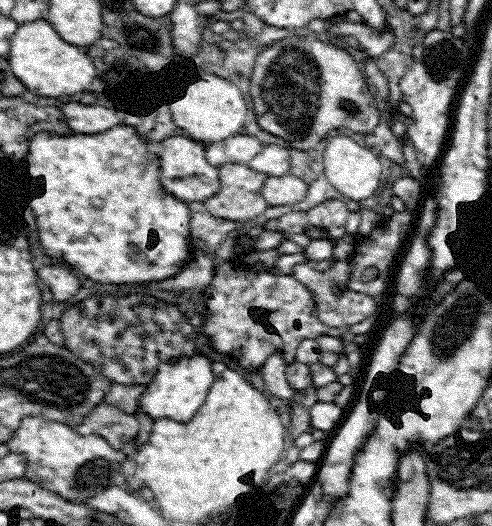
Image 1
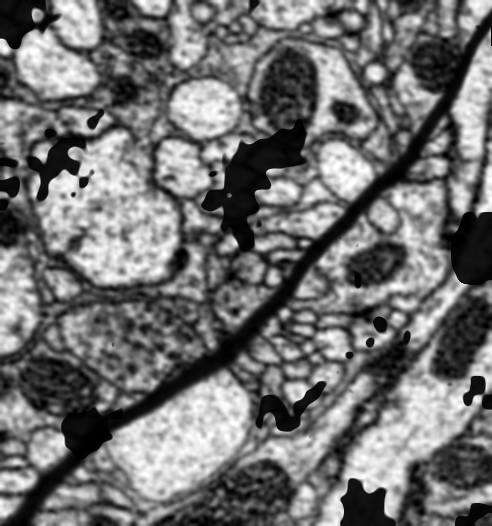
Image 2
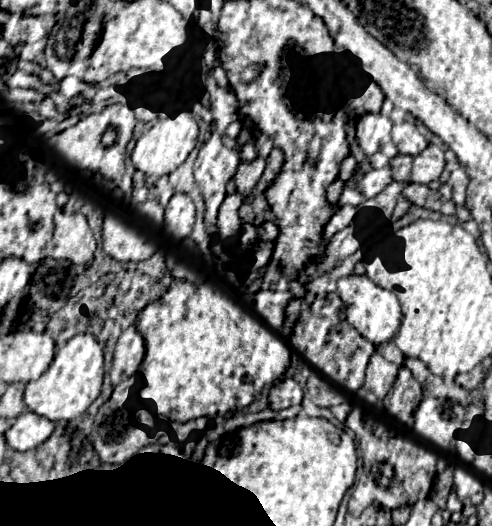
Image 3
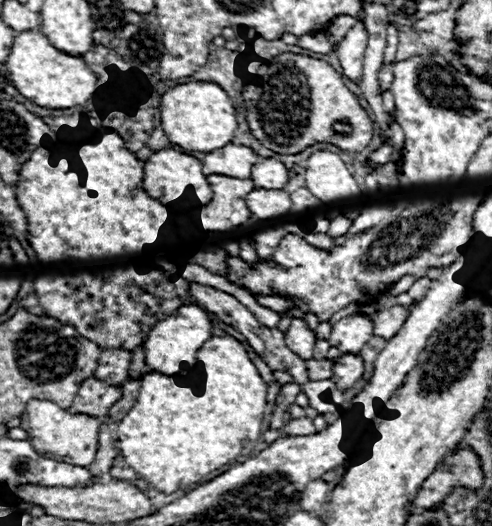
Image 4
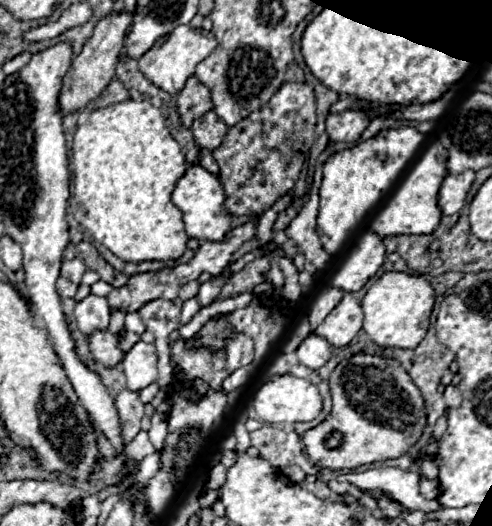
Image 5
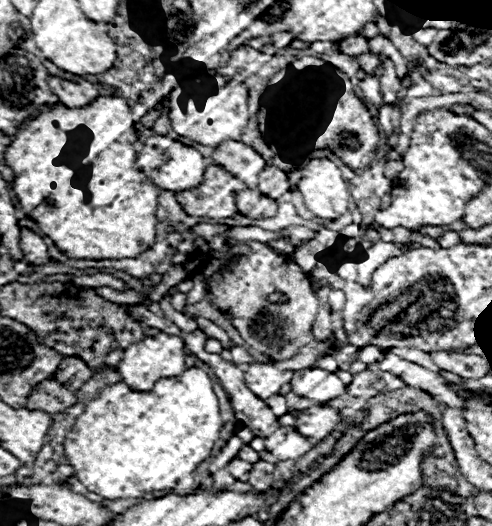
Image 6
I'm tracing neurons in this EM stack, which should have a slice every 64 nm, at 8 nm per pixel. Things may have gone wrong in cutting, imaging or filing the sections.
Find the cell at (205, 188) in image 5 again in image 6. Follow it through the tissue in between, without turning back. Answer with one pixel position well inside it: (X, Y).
(162, 356)

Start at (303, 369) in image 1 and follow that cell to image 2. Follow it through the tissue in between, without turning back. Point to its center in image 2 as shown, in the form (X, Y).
(261, 349)

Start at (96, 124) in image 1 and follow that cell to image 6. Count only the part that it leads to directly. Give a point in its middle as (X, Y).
(73, 95)

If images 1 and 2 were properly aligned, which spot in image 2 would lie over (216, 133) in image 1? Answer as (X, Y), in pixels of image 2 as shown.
(210, 134)

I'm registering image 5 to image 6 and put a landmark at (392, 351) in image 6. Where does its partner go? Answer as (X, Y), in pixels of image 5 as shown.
(158, 450)

